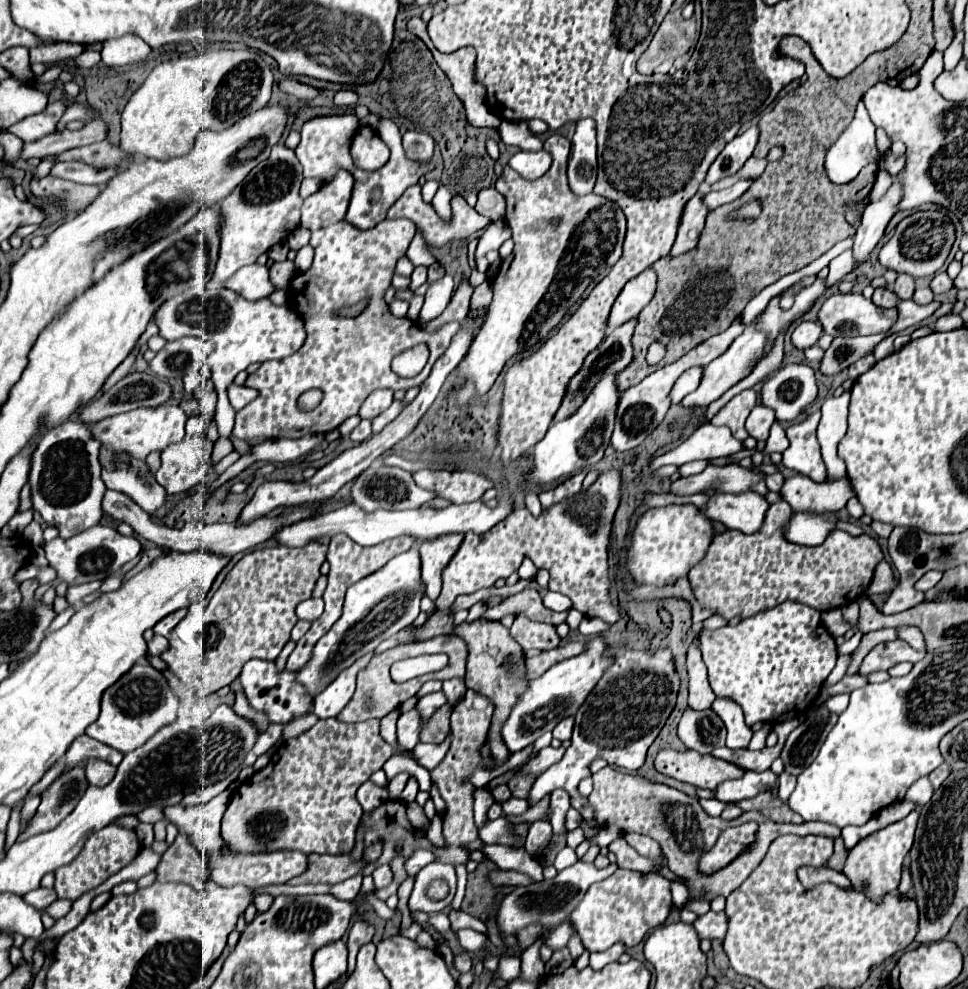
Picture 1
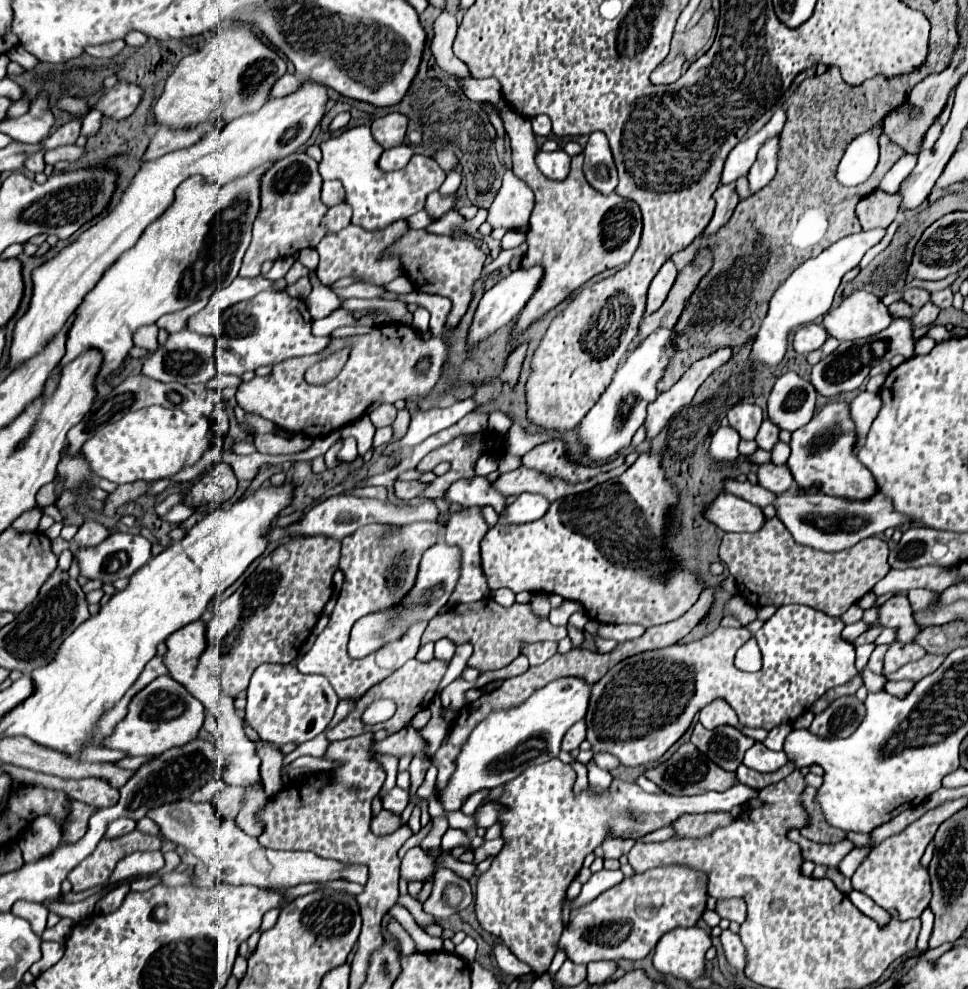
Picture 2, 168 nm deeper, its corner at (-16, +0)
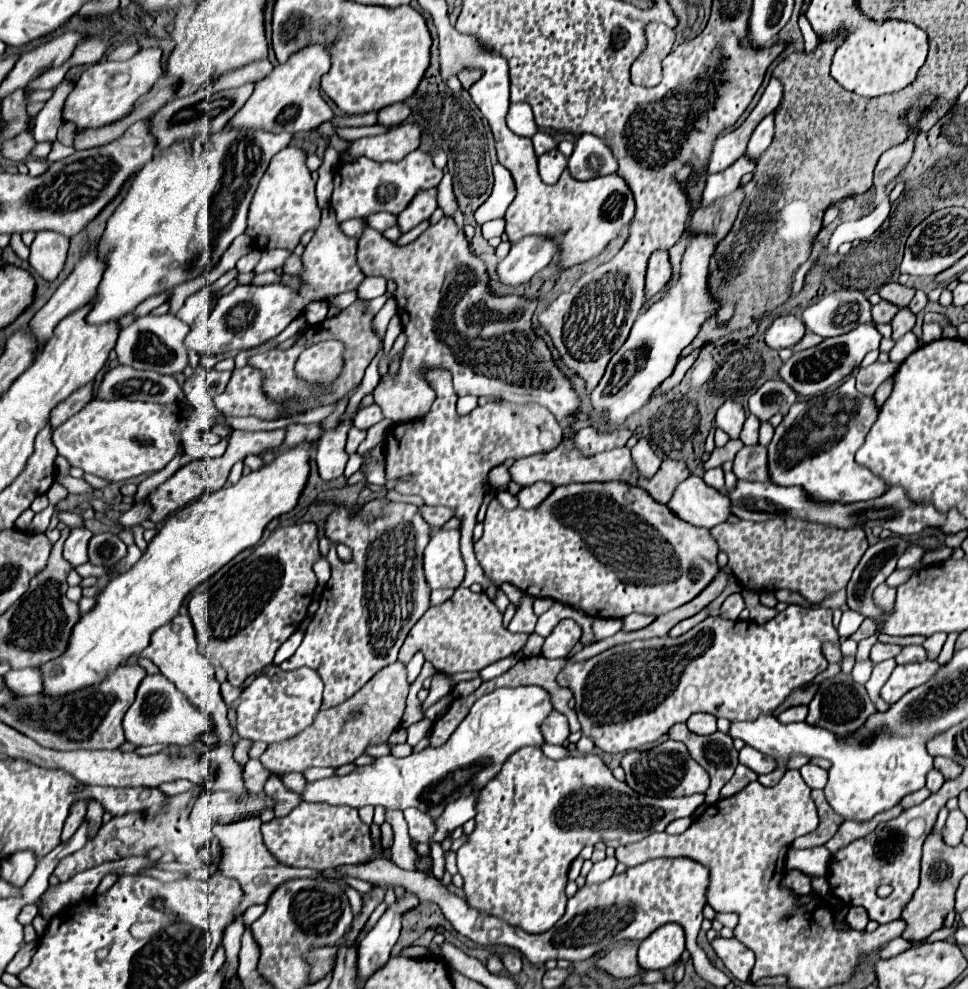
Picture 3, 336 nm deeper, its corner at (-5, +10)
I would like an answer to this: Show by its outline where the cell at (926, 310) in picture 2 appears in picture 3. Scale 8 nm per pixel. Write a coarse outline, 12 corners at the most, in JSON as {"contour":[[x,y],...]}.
{"contour":[[907,306],[891,320],[893,340],[915,326],[915,316]]}

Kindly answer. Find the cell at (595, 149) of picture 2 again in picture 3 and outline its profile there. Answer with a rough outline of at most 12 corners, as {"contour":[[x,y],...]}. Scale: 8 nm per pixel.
{"contour":[[581,134],[569,158],[577,180],[613,174],[617,162],[601,138]]}

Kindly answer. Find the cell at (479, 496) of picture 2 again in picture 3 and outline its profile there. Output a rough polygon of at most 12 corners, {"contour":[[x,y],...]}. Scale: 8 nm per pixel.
{"contour":[[507,490],[495,492],[495,498],[505,510],[517,506],[517,498]]}

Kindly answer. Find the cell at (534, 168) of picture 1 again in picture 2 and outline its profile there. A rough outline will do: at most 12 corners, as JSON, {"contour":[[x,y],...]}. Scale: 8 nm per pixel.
{"contour":[[564,150],[540,152],[536,164],[550,180],[564,180],[570,156]]}

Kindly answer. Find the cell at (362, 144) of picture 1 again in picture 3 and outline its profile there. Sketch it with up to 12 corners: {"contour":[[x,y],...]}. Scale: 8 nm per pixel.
{"contour":[[417,124],[355,140],[347,152],[399,162],[419,146]]}

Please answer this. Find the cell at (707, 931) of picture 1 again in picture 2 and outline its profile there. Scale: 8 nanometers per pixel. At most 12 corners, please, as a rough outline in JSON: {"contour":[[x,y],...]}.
{"contour":[[724,930],[724,956],[738,970],[746,966],[740,936]]}

